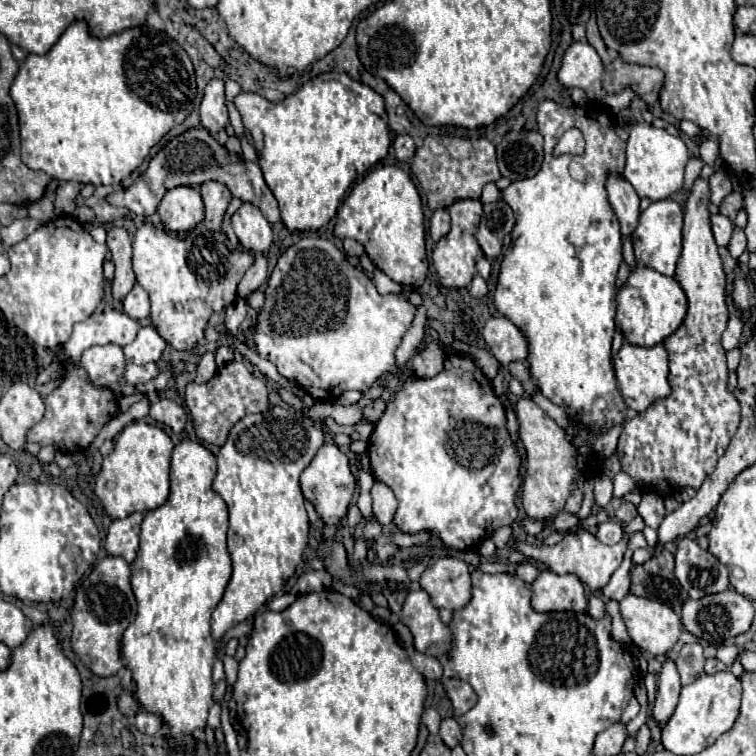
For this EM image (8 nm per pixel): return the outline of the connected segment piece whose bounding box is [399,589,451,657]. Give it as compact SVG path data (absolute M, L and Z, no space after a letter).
M411 591L403 603L399 619L413 633L417 651L433 657L447 653L451 645L451 631L441 623L427 591Z

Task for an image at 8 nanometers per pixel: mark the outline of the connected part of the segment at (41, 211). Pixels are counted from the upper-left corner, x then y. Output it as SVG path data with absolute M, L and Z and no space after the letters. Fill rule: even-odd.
M44 196L39 201L35 201L35 203L31 203L29 205L29 217L33 217L33 219L37 219L37 221L43 221L43 223L47 223L49 219L54 218L54 205L52 201Z

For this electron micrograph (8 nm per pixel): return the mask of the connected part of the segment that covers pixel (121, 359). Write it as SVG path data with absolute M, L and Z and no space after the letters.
M93 345L83 351L79 365L87 371L89 379L97 385L113 387L123 395L133 395L135 389L125 383L125 355L119 345Z

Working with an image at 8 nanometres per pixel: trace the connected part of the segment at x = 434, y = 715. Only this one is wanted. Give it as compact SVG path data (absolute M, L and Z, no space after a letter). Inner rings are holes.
M427 708L422 714L421 721L427 727L430 733L438 732L441 722L441 717L434 708Z

